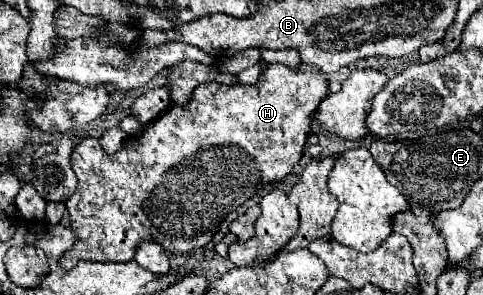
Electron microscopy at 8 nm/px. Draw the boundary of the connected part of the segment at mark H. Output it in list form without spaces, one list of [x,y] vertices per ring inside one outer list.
[[[274,63],[274,65],[268,65],[266,71],[260,75],[258,85],[232,85],[232,87],[228,87],[228,85],[220,85],[220,83],[206,83],[206,87],[198,87],[198,91],[194,91],[194,99],[190,99],[190,107],[168,107],[156,121],[152,121],[148,127],[144,127],[142,133],[130,135],[124,141],[124,147],[114,155],[104,153],[98,139],[94,139],[94,137],[82,139],[70,155],[70,165],[78,177],[78,189],[66,201],[66,207],[68,207],[68,213],[72,219],[72,227],[74,227],[74,231],[78,231],[78,243],[74,243],[74,247],[70,251],[66,251],[66,255],[62,255],[60,265],[64,269],[72,269],[78,261],[132,261],[134,253],[142,241],[160,243],[168,255],[184,255],[188,251],[206,247],[214,239],[214,235],[220,231],[220,225],[226,221],[226,217],[232,211],[236,211],[242,203],[246,203],[264,185],[284,181],[286,175],[290,173],[290,169],[300,161],[304,147],[306,147],[306,137],[308,137],[308,129],[312,123],[312,113],[318,109],[320,101],[330,93],[328,85],[330,85],[328,77],[320,71],[312,71],[312,73],[310,71],[294,71],[294,69],[288,69],[284,65]]]

